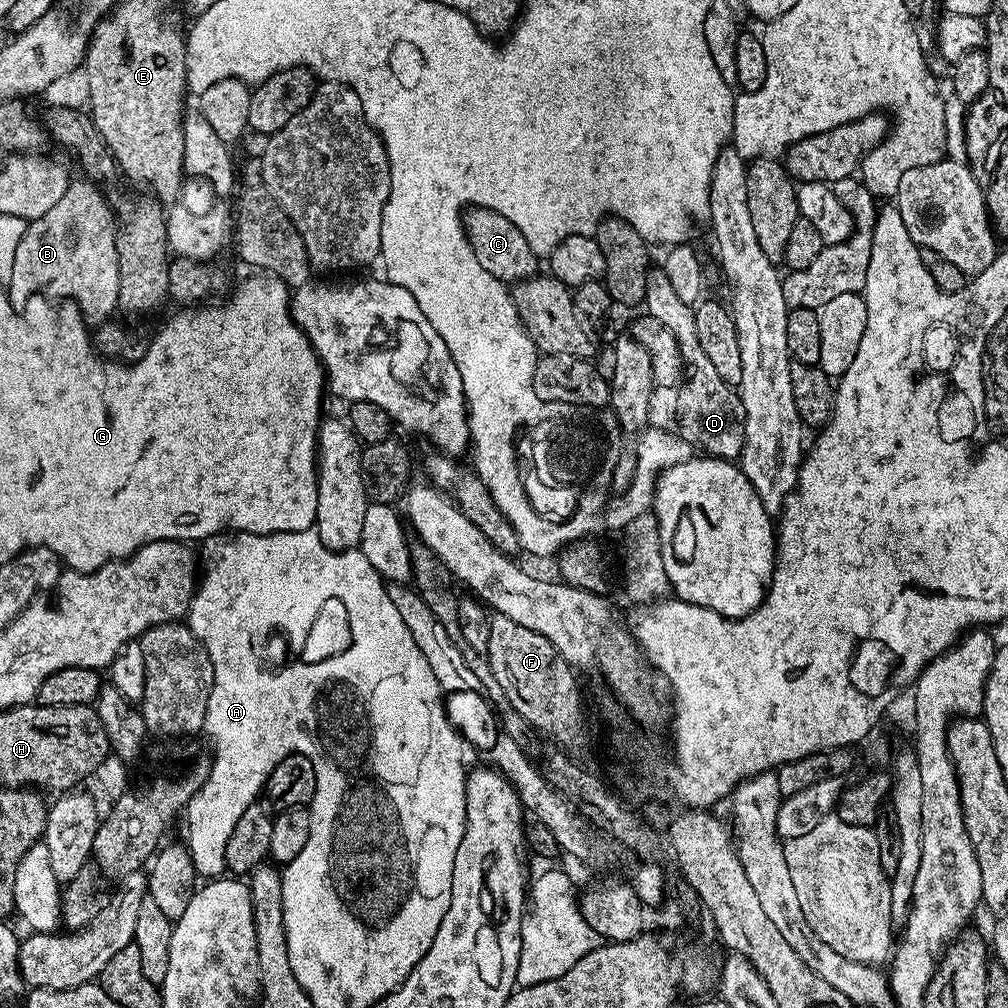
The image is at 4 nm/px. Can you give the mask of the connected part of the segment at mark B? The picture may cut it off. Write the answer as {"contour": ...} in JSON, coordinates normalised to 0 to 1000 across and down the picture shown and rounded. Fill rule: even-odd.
{"contour":[[[86,177],[72,178],[65,192],[42,216],[27,219],[27,226],[14,253],[14,264],[6,279],[8,298],[12,305],[20,308],[29,301],[31,294],[49,290],[52,296],[63,296],[76,302],[88,322],[99,321],[117,306],[117,244],[115,227],[117,214],[107,203],[108,195],[102,187]]]}

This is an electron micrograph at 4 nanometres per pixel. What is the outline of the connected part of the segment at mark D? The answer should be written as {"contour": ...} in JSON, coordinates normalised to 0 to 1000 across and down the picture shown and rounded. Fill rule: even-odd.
{"contour":[[[644,265],[637,306],[642,313],[665,323],[665,331],[669,331],[669,339],[673,339],[673,347],[679,356],[679,376],[670,390],[670,424],[674,432],[699,452],[729,457],[738,441],[738,415],[734,407],[734,394],[727,382],[712,375],[712,367],[708,367],[704,355],[700,355],[700,350],[692,339],[692,327],[688,324],[688,303],[673,296],[658,265]]]}

